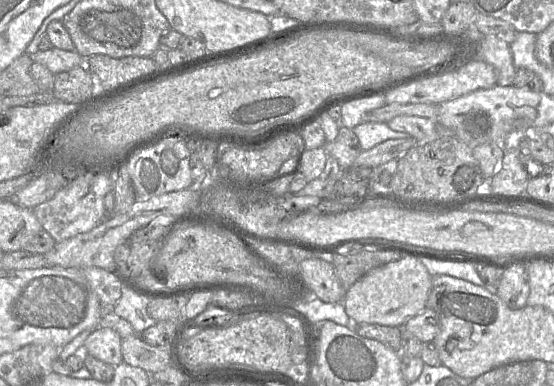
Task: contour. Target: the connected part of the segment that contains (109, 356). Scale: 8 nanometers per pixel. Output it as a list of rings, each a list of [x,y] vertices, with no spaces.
[[[96,327],[85,340],[82,353],[117,366],[123,362],[121,337],[112,328]]]

